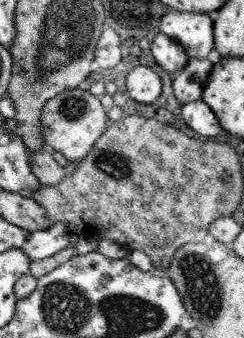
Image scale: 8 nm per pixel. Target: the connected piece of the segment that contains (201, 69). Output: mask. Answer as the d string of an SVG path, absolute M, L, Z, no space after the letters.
M189 58L186 67L172 77L174 95L180 104L192 103L192 101L201 99L212 66L213 64L207 58Z

